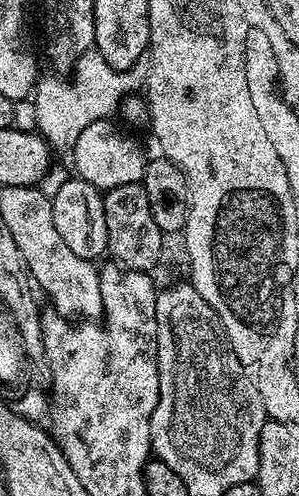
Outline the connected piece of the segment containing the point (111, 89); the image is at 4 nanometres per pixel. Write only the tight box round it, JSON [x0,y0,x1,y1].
[32,51,127,147]

